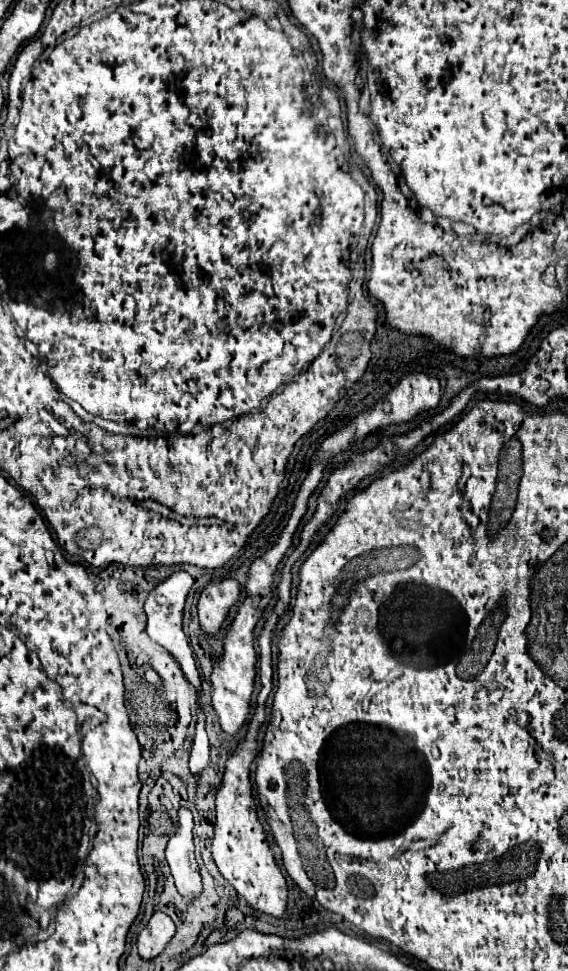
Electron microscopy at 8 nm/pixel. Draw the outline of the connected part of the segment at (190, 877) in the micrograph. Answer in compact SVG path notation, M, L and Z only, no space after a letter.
M188 808L178 810L178 830L168 840L166 860L174 876L176 888L186 898L196 898L202 890L202 880L198 864L194 860L194 842L192 842L192 812Z

